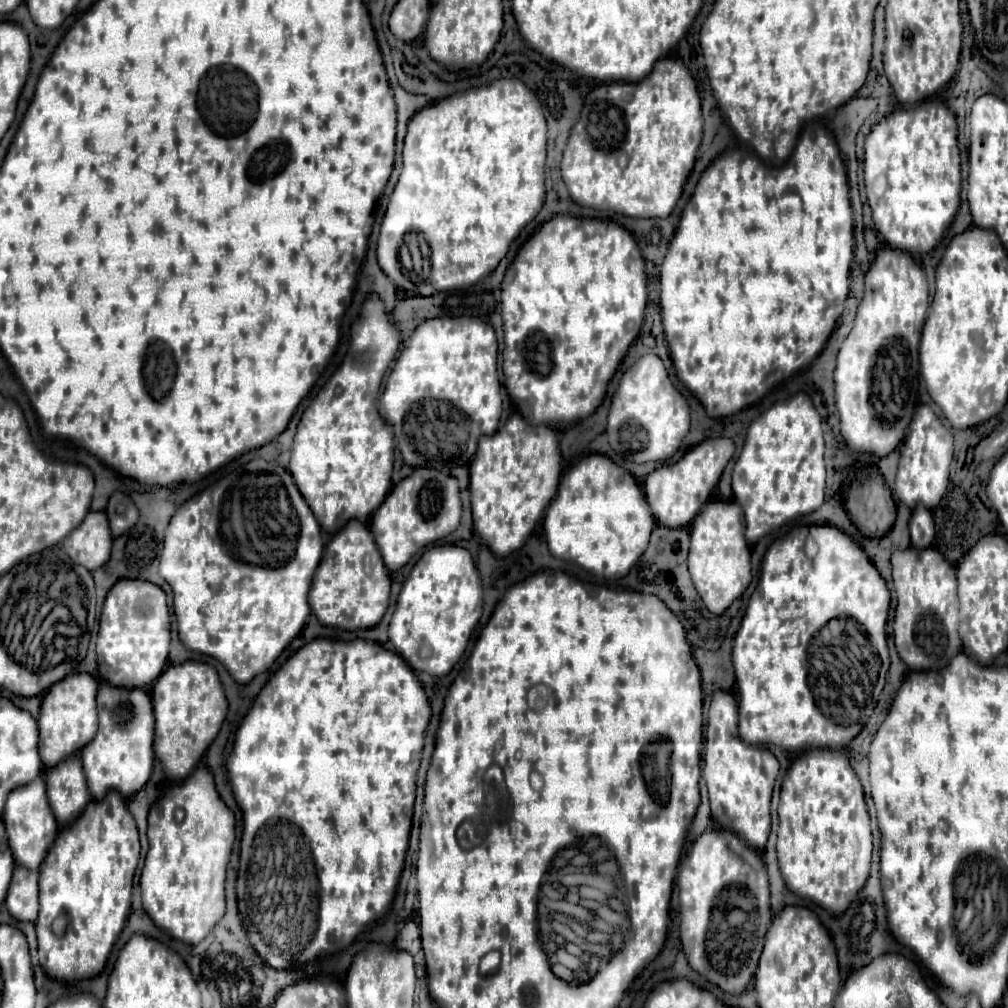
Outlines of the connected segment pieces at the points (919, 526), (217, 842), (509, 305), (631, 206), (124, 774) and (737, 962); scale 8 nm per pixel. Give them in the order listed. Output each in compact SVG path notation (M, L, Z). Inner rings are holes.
M918 508L918 512L912 512L910 518L910 536L912 536L912 546L918 550L924 550L932 544L934 540L934 520L932 512L926 512L926 508Z
M198 768L198 772L194 772L186 784L182 784L182 788L168 788L166 794L160 796L148 816L150 850L140 874L142 904L158 928L186 944L200 944L208 936L208 932L216 926L226 910L224 880L234 838L234 814L220 800L208 768Z
M554 216L518 250L502 282L504 386L530 424L572 424L588 418L604 402L610 380L630 344L638 338L648 304L644 260L632 234L616 222Z
M664 58L642 82L600 84L586 96L560 164L562 178L570 196L580 206L614 210L632 218L668 218L694 168L702 134L702 110L696 82L680 60Z
M100 684L98 720L98 736L86 746L86 752L82 752L80 756L90 794L94 800L102 800L108 790L116 790L126 798L134 796L148 782L154 762L154 752L150 752L154 738L154 714L148 692L126 692L126 688L110 688L108 684Z
M710 828L682 858L676 884L680 888L680 942L688 964L702 978L716 984L722 992L742 994L754 978L764 946L764 934L772 922L768 876L762 858L756 852L748 850L748 846L736 834L720 828Z

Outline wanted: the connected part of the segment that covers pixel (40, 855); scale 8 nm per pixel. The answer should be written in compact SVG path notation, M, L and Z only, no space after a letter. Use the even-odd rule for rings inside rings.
M38 778L34 780L34 784L28 784L26 788L16 788L14 792L10 792L2 822L6 826L8 844L10 844L10 850L14 852L16 864L22 864L24 868L30 868L30 870L38 870L58 834L58 822L54 820L54 812L50 812L50 804L46 800L46 782Z

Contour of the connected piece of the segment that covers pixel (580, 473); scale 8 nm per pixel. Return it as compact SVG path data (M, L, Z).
M600 454L581 458L563 474L544 518L552 556L572 560L600 578L624 578L644 554L654 526L656 520L636 480Z

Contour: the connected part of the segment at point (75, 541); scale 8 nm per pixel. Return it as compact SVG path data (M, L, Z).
M90 512L86 516L86 520L64 540L62 550L72 558L74 564L82 564L90 572L104 566L110 560L110 550L112 550L112 532L110 532L106 514L104 512Z

